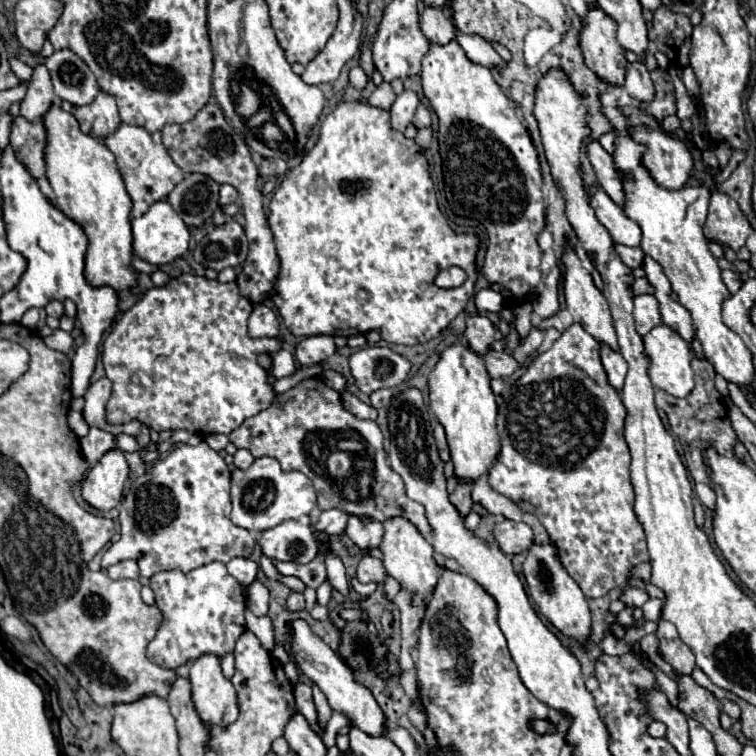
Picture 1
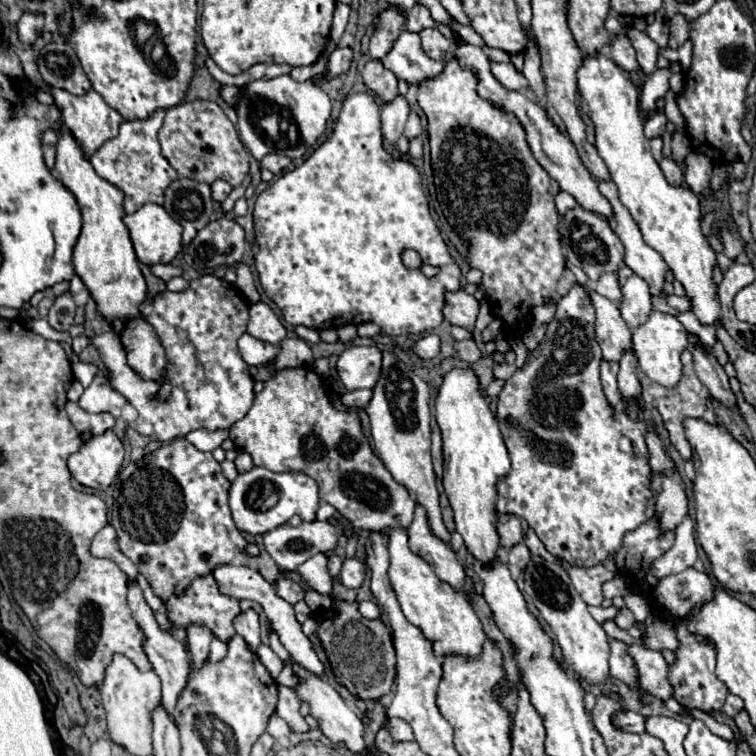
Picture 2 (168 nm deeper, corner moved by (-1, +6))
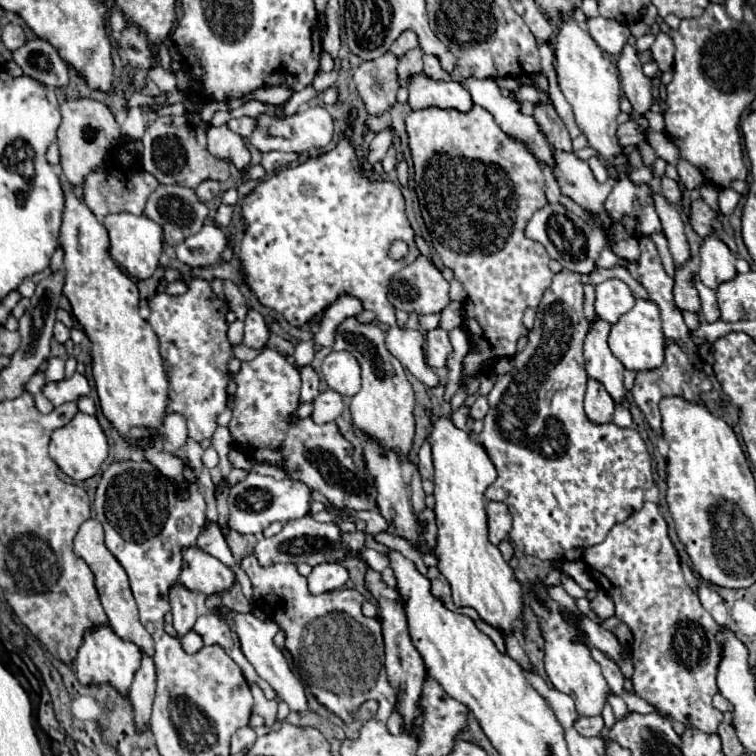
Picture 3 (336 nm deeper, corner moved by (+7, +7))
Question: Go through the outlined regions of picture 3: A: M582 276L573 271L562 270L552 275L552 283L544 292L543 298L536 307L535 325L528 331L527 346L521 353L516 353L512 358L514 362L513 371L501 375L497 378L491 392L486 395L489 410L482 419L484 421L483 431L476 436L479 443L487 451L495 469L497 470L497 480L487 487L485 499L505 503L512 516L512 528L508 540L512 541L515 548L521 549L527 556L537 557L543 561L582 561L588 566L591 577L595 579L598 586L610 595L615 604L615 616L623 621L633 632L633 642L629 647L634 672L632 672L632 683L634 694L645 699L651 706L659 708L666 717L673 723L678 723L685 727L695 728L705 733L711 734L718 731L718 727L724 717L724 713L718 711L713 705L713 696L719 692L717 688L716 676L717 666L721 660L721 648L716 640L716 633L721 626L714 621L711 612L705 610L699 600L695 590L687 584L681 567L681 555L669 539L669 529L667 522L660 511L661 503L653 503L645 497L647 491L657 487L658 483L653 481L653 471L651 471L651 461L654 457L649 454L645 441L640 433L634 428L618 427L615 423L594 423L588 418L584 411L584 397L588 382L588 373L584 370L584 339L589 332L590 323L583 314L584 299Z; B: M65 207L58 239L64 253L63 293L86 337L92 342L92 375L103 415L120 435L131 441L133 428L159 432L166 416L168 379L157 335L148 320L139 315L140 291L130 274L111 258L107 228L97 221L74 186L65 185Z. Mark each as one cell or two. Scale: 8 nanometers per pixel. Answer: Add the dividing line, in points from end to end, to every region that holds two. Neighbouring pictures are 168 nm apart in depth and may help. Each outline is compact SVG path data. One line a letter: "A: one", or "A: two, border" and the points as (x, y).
A: two, border (646, 499), (637, 510), (618, 522), (605, 538), (590, 546), (582, 554), (583, 559)
B: one

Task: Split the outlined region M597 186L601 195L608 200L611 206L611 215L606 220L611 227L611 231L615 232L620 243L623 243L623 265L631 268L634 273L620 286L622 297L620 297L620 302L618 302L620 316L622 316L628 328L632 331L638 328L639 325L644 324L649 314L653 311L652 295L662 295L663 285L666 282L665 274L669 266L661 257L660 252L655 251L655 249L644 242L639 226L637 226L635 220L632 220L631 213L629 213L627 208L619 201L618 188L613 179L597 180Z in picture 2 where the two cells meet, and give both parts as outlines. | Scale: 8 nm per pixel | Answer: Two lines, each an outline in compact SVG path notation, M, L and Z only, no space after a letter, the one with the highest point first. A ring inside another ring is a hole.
M613 179L609 180L597 180L597 186L599 192L608 200L608 203L611 206L611 215L606 219L611 227L611 231L615 232L615 235L618 236L620 243L623 243L624 247L624 263L623 265L628 266L633 270L637 276L643 278L647 282L649 291L651 295L662 295L663 285L666 282L665 274L669 269L665 260L661 257L661 253L655 251L648 244L646 244L642 238L642 234L639 226L635 223L635 220L632 220L631 213L621 204L618 198L618 188L613 182Z
M635 273L622 283L620 289L622 295L618 302L620 316L632 331L644 324L653 311L652 295L647 282Z

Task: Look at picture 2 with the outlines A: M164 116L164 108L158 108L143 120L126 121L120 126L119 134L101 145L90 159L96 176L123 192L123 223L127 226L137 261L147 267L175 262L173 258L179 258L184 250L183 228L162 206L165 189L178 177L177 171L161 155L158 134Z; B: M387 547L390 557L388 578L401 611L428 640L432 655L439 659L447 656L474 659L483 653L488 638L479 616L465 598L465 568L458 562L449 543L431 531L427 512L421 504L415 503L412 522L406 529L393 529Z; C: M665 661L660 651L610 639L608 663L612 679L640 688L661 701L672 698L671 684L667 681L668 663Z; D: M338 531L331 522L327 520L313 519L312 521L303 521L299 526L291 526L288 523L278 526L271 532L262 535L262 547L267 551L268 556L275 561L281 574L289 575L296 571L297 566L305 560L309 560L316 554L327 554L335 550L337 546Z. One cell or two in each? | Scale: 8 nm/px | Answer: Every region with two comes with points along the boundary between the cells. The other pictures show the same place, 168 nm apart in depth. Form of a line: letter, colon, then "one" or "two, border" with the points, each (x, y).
A: two, border (161, 205), (145, 203), (135, 211), (125, 215)
B: two, border (406, 529), (407, 546), (441, 579), (462, 590)
C: two, border (626, 643), (626, 652), (631, 658), (631, 662), (638, 675), (637, 680), (640, 687)
D: one

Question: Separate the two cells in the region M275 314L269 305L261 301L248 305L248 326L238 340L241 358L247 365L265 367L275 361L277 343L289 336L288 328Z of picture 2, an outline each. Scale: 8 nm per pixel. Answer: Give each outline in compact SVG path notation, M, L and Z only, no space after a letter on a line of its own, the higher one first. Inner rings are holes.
M261 301L248 305L247 333L257 340L277 345L283 338L289 336L290 332L287 332L288 328L284 327L284 323L275 314L269 305Z
M247 331L239 337L238 348L241 358L247 362L247 365L255 367L265 367L269 362L275 361L278 353L277 345L257 340Z

